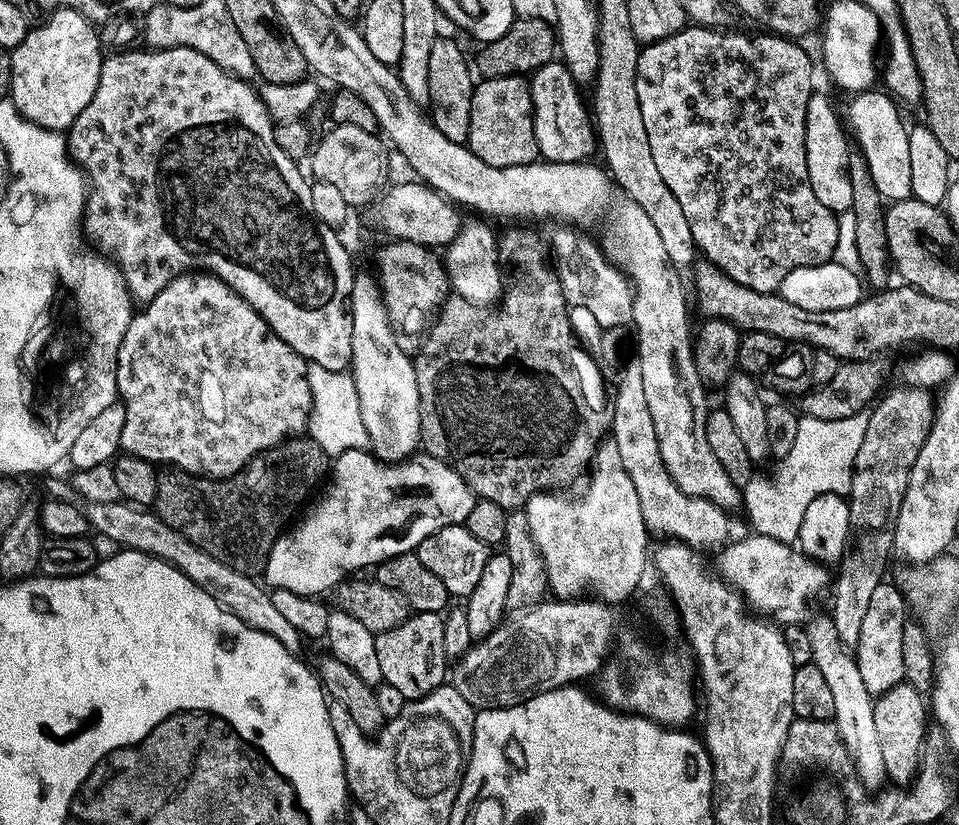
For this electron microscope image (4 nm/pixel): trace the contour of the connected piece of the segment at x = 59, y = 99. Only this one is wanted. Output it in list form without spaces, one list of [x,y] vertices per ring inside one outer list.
[[[64,7],[55,10],[60,16],[53,11],[44,20],[48,28],[42,22],[37,23],[40,32],[33,27],[23,42],[11,49],[10,70],[14,74],[17,112],[41,128],[68,130],[96,93],[100,81],[102,40],[96,28],[88,32],[93,23],[86,18],[80,20],[82,14],[77,10]]]

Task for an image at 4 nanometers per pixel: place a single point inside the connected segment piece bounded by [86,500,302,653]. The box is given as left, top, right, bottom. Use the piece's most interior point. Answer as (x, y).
(133, 528)

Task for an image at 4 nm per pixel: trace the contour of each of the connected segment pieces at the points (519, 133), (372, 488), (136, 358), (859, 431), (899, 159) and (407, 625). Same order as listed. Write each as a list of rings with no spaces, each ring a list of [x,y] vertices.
[[[519,76],[484,78],[475,85],[472,96],[470,149],[486,166],[509,168],[535,164],[540,156],[535,141],[534,118],[529,81]]]
[[[351,448],[335,457],[330,468],[333,480],[332,485],[331,480],[327,485],[328,493],[309,510],[308,517],[300,525],[297,523],[291,530],[285,531],[274,544],[268,565],[262,573],[263,583],[269,589],[281,588],[316,598],[324,594],[320,592],[330,591],[335,584],[343,585],[356,574],[351,572],[379,566],[403,552],[413,551],[423,540],[430,538],[430,534],[440,532],[446,526],[464,524],[476,505],[476,493],[450,465],[429,455],[423,459],[413,459],[407,465],[408,472],[395,472],[391,463],[377,460],[371,451],[364,448]]]
[[[180,274],[172,280],[158,295],[147,301],[145,312],[127,321],[123,329],[122,346],[116,359],[116,383],[118,396],[124,405],[126,422],[122,430],[121,445],[131,455],[141,456],[143,460],[151,460],[164,464],[177,464],[188,474],[203,474],[209,478],[223,478],[239,472],[244,465],[249,464],[255,456],[267,448],[283,444],[285,440],[295,437],[305,431],[312,410],[312,395],[308,381],[309,365],[303,356],[278,336],[270,325],[256,313],[249,304],[228,287],[223,279],[216,274]]]
[[[864,414],[837,420],[806,415],[797,419],[794,442],[779,461],[780,478],[775,481],[782,495],[789,498],[790,505],[803,510],[816,496],[827,492],[840,494],[851,487],[852,471],[858,448],[866,434],[867,422],[868,416]]]
[[[869,90],[855,97],[852,116],[856,120],[856,138],[860,142],[858,148],[864,153],[866,166],[870,166],[870,178],[874,178],[874,186],[878,186],[885,201],[906,200],[912,196],[909,129],[904,128],[904,120],[895,108],[897,105],[893,97],[888,94],[878,96],[875,92]]]
[[[417,612],[396,628],[389,628],[376,637],[383,683],[389,684],[398,695],[405,696],[405,701],[421,700],[445,683],[444,671],[450,658],[444,652],[444,621],[445,617],[439,612]]]

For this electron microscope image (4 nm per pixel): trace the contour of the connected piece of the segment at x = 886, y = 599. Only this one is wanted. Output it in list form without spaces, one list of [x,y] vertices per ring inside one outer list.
[[[883,582],[871,595],[870,606],[862,621],[858,640],[854,645],[854,655],[858,674],[862,674],[862,682],[866,682],[866,690],[873,698],[884,696],[886,690],[905,683],[902,666],[902,630],[910,609],[905,601],[904,593],[895,583]]]

